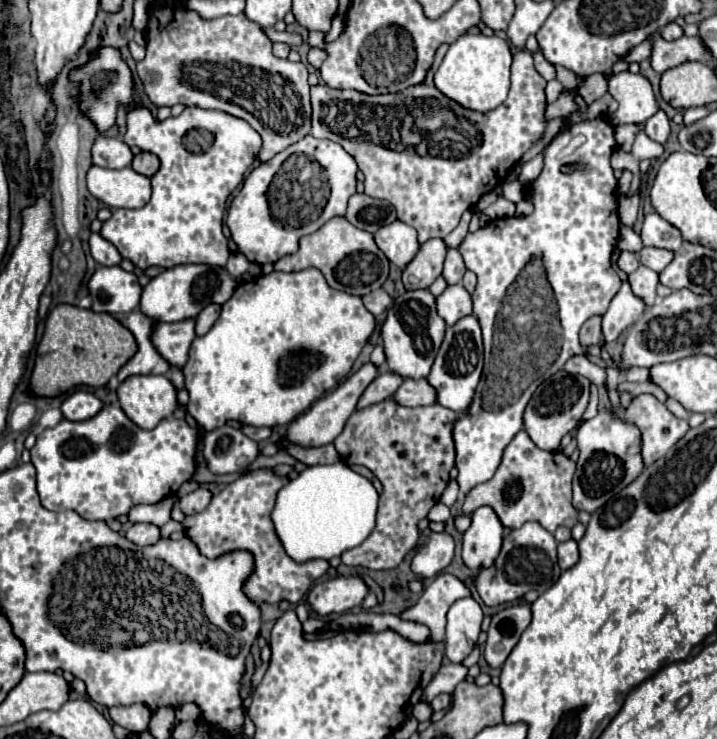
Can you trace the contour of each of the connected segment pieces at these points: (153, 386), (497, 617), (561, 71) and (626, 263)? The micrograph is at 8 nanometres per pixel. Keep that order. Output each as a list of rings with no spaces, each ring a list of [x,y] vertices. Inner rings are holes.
[[[166,376],[126,378],[118,386],[118,400],[126,416],[146,430],[152,430],[178,408],[176,388]]]
[[[514,604],[496,612],[490,620],[488,640],[484,646],[484,658],[492,668],[500,668],[512,648],[518,644],[520,634],[528,628],[532,612],[528,604]]]
[[[562,66],[556,68],[556,80],[558,80],[564,88],[578,88],[580,82],[582,82],[574,72],[570,72],[570,70],[562,68]]]
[[[622,252],[620,258],[618,258],[618,268],[624,272],[624,274],[632,274],[636,268],[640,266],[638,262],[638,256],[632,254],[632,252]]]

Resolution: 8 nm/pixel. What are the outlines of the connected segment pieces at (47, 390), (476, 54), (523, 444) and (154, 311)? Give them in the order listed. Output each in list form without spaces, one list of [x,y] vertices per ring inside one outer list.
[[[70,304],[52,308],[44,336],[36,348],[36,364],[30,378],[34,396],[56,396],[74,386],[104,386],[136,354],[138,344],[132,332],[112,314],[94,314]]]
[[[462,34],[454,44],[450,44],[440,68],[434,74],[434,84],[450,100],[484,114],[506,100],[510,88],[510,62],[512,54],[506,40],[484,34]]]
[[[520,430],[514,436],[514,440],[506,446],[502,464],[496,470],[496,474],[488,482],[478,484],[474,490],[470,490],[470,494],[464,500],[464,512],[472,514],[472,498],[478,498],[478,506],[494,508],[494,512],[498,514],[498,518],[504,524],[504,528],[510,528],[510,530],[520,528],[528,520],[540,522],[548,532],[554,532],[558,526],[574,528],[578,524],[578,512],[572,506],[572,476],[574,476],[574,462],[568,456],[564,456],[562,452],[538,450],[534,446],[534,442],[530,442],[528,434],[524,430]]]
[[[178,264],[154,276],[142,290],[140,310],[154,322],[180,322],[196,318],[208,304],[222,306],[232,298],[236,290],[236,280],[228,274],[226,268],[208,266],[208,264]]]

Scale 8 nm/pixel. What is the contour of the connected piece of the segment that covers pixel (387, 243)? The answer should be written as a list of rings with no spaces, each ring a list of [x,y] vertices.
[[[402,220],[380,226],[374,234],[374,240],[376,246],[386,254],[386,258],[398,268],[406,266],[406,262],[410,262],[420,248],[416,240],[416,230]]]

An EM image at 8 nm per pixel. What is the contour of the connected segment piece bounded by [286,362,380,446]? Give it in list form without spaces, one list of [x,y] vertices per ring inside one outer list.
[[[368,362],[364,364],[356,374],[352,374],[346,382],[342,382],[336,390],[332,390],[330,394],[322,396],[320,400],[314,402],[314,406],[310,406],[310,410],[306,410],[304,414],[300,414],[286,432],[286,438],[294,444],[300,446],[322,446],[322,444],[330,444],[338,438],[338,434],[344,430],[344,424],[348,422],[348,418],[352,416],[352,412],[356,410],[356,402],[360,398],[360,394],[366,390],[366,386],[378,376],[378,366]]]

